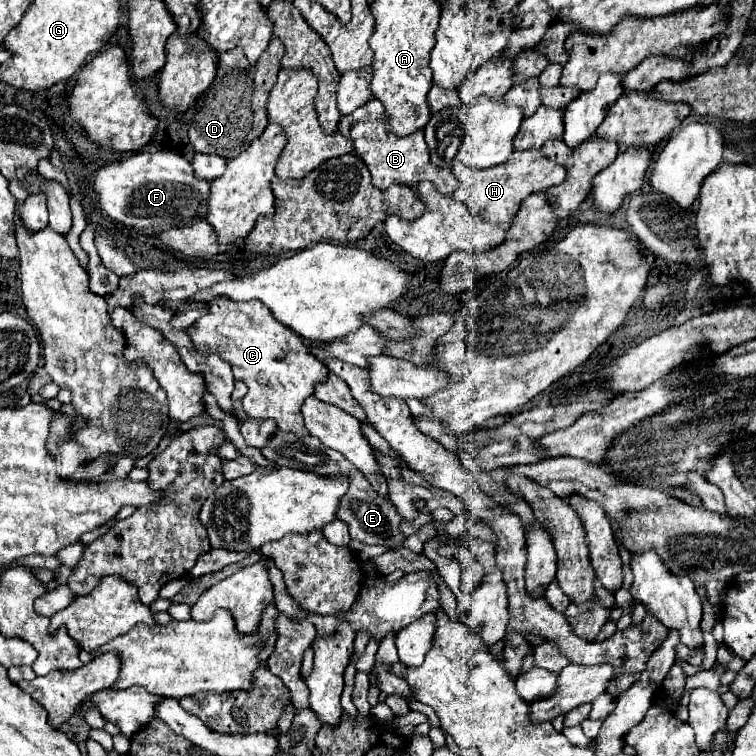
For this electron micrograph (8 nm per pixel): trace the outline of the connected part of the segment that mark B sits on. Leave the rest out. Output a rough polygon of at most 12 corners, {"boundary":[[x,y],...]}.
{"boundary":[[374,98],[342,116],[372,184],[416,186],[446,178],[430,164],[422,130],[386,132]]}

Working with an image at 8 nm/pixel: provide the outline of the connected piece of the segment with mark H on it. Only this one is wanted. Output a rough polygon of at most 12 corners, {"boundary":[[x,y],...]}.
{"boundary":[[534,150],[468,170],[452,194],[472,214],[510,224],[532,192],[562,184],[566,168]]}

